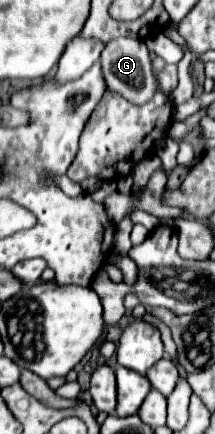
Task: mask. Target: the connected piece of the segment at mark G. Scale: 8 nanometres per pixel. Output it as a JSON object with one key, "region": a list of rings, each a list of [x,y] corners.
{"region":[[[117,38],[105,44],[101,52],[101,70],[109,90],[125,96],[133,104],[147,102],[155,92],[155,78],[151,72],[151,58],[145,42],[135,38]]]}

